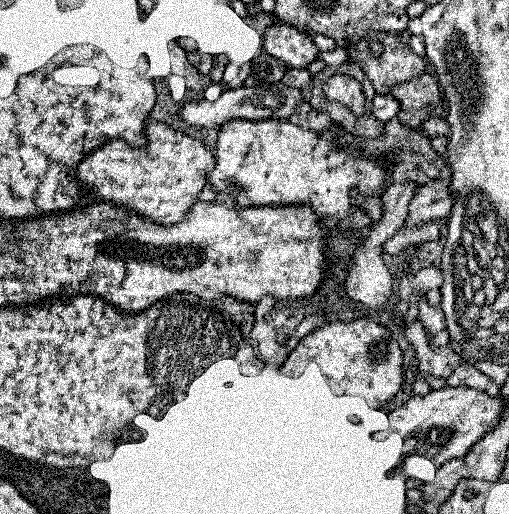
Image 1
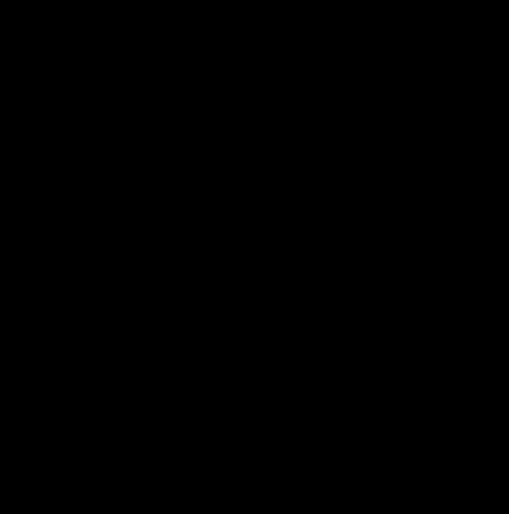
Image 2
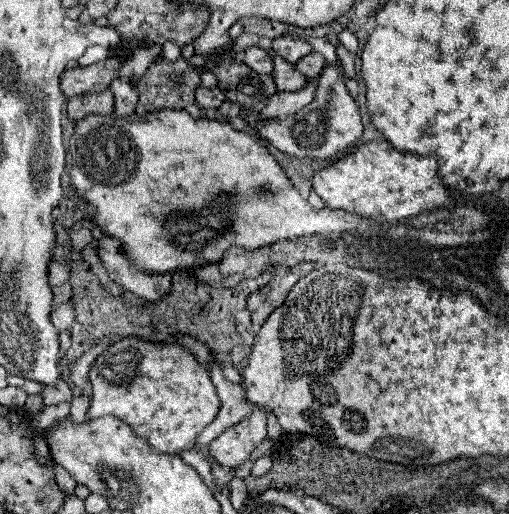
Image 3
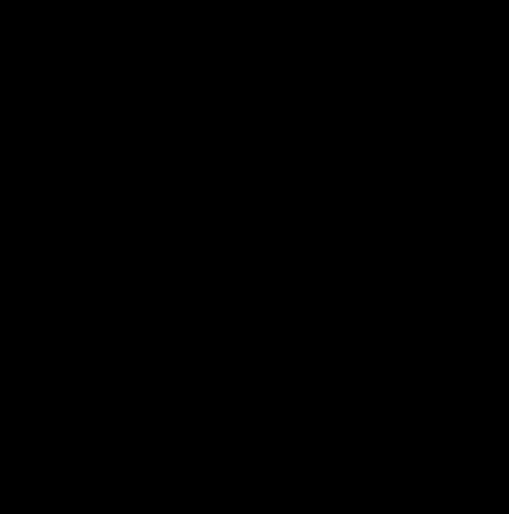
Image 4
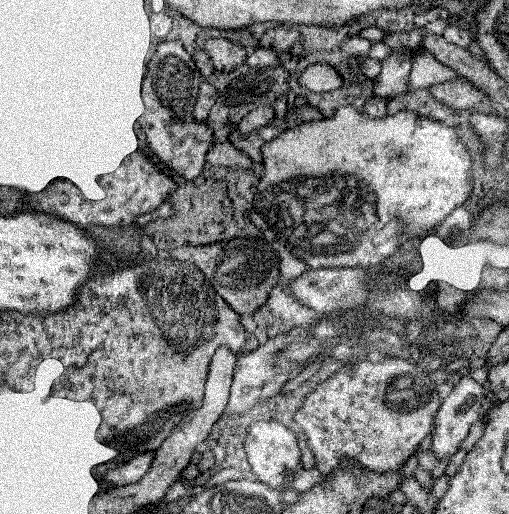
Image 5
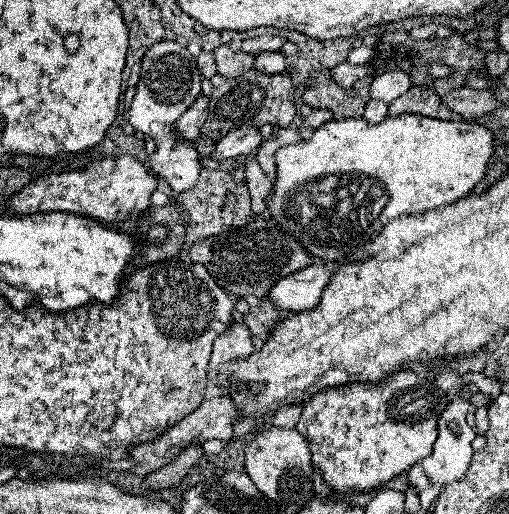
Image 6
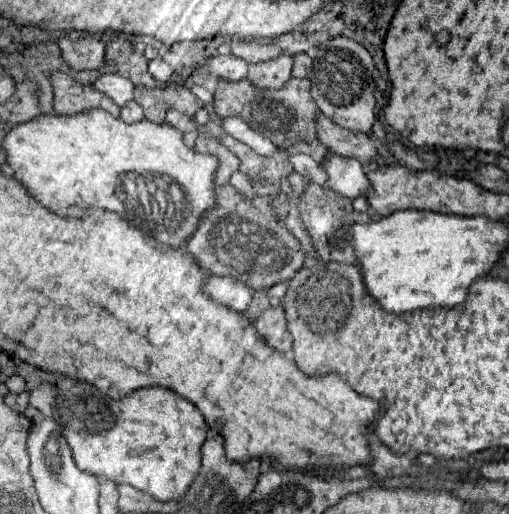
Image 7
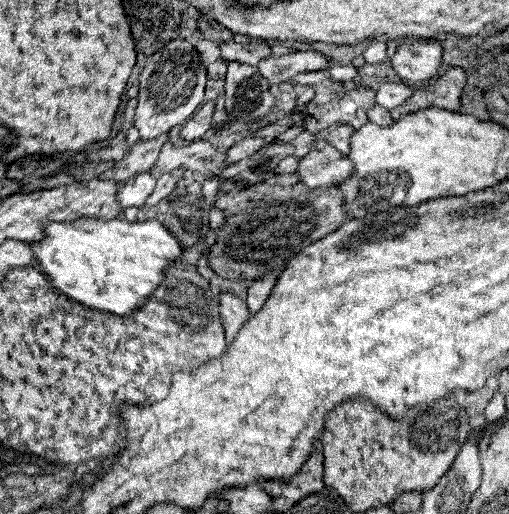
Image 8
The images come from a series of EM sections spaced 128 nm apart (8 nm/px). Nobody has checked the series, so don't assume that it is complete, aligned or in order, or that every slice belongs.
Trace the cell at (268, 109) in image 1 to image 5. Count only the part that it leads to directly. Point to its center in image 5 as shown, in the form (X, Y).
(165, 109)

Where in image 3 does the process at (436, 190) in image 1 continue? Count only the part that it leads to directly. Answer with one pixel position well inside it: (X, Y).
(153, 288)

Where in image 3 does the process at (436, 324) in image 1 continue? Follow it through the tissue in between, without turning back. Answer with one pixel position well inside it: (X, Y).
(53, 396)

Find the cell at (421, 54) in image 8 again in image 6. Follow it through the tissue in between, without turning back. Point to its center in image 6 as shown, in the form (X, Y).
(426, 32)

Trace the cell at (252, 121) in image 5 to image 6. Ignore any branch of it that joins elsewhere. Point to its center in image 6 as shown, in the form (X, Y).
(239, 141)

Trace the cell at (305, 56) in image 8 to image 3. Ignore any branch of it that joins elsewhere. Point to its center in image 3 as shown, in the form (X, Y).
(256, 58)

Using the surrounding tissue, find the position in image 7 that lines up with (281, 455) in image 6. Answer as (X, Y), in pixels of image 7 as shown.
(227, 455)

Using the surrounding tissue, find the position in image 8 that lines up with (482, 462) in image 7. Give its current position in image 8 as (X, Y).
(37, 465)

